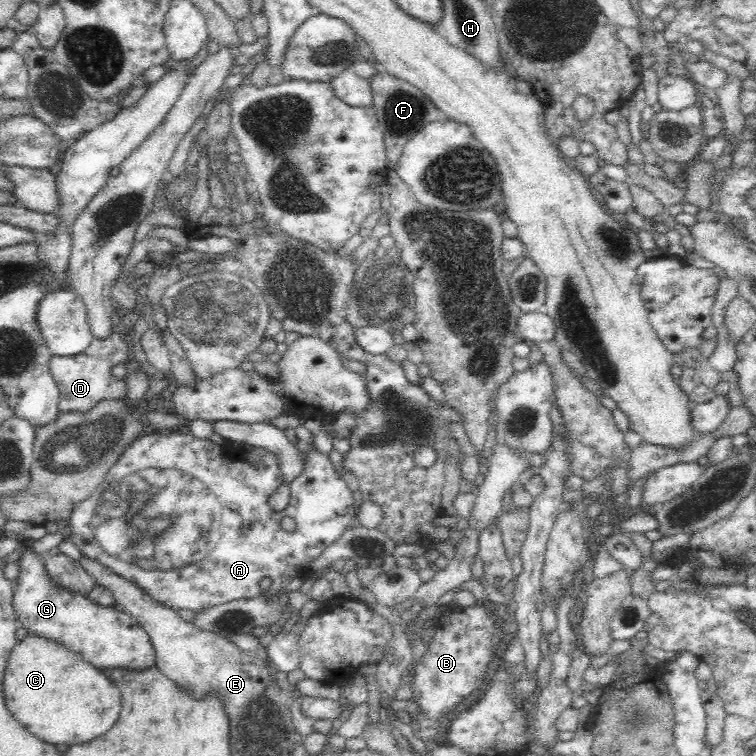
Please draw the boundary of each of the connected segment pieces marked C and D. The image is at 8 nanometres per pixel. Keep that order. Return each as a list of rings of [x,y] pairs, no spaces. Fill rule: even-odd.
[[[31,633],[12,649],[4,676],[8,711],[44,743],[85,744],[108,732],[120,718],[121,693],[117,685],[112,684],[106,673],[80,658],[63,644]]]
[[[111,331],[106,338],[93,338],[89,347],[74,356],[56,356],[50,359],[49,371],[60,389],[59,409],[61,413],[87,413],[98,403],[126,397],[126,377],[119,380],[110,373],[116,364],[128,364],[128,344],[118,332]]]

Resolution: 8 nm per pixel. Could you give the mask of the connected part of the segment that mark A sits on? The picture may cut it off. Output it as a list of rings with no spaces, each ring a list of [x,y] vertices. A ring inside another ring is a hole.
[[[173,425],[169,430],[165,431],[157,430],[151,434],[143,433],[127,444],[116,464],[110,468],[102,484],[97,486],[92,496],[89,496],[86,500],[82,500],[82,502],[72,508],[68,518],[68,528],[64,540],[66,542],[68,541],[68,544],[72,542],[80,550],[82,556],[86,556],[89,559],[96,558],[97,562],[104,565],[109,571],[130,582],[136,583],[138,587],[156,600],[157,603],[166,605],[168,608],[173,608],[175,611],[181,609],[198,611],[202,610],[202,608],[210,608],[214,604],[224,604],[240,599],[251,599],[258,595],[273,595],[277,597],[279,592],[290,590],[290,588],[309,574],[308,571],[303,570],[304,566],[312,558],[316,558],[322,554],[323,550],[326,550],[336,538],[340,538],[344,534],[344,531],[350,528],[350,522],[352,522],[353,517],[353,493],[348,489],[346,481],[333,467],[330,457],[317,449],[308,451],[305,456],[307,457],[308,468],[304,468],[304,472],[289,483],[291,497],[289,498],[287,507],[282,511],[275,511],[268,505],[268,498],[276,492],[276,489],[281,484],[284,484],[285,479],[280,472],[277,458],[266,449],[254,447],[252,450],[242,454],[242,450],[238,448],[232,454],[226,452],[226,456],[224,456],[224,454],[218,454],[218,444],[210,442],[209,438],[208,444],[206,444],[205,438],[195,438],[188,428],[178,425]],[[206,516],[210,516],[208,518],[210,520],[210,531],[209,533],[202,533],[202,530],[206,530],[206,524],[208,524],[206,522]],[[283,516],[290,516],[297,522],[293,532],[288,533],[280,527],[279,522]],[[133,557],[137,557],[136,563],[130,563]]]

